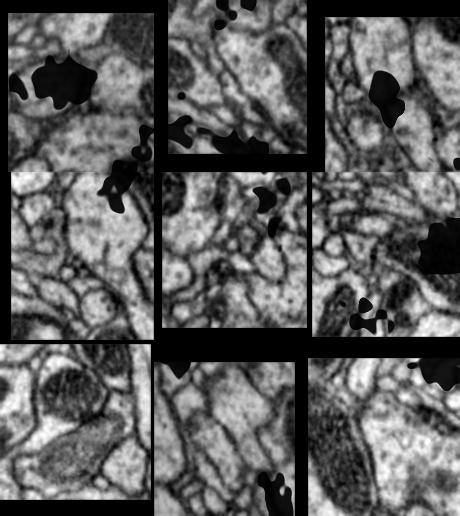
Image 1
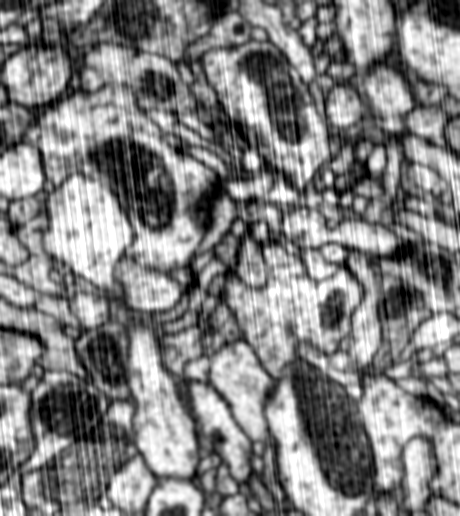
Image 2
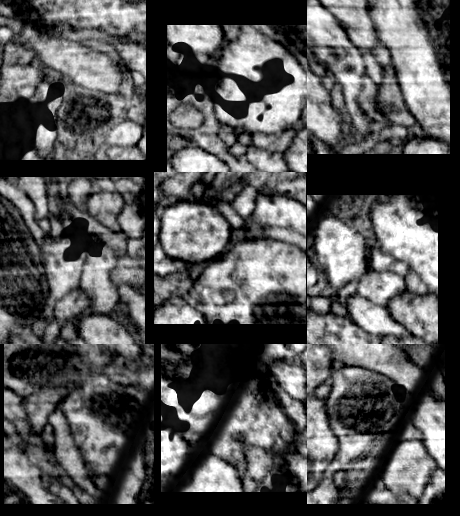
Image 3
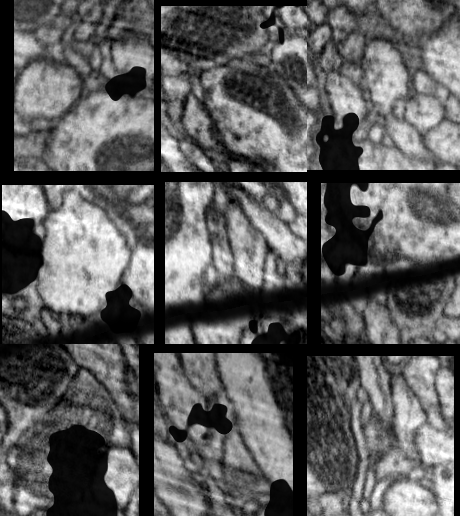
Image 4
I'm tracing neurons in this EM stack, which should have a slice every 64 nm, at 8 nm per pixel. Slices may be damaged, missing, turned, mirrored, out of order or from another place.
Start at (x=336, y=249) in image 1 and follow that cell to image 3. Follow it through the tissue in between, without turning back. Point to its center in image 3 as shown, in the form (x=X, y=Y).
(x=14, y=54)

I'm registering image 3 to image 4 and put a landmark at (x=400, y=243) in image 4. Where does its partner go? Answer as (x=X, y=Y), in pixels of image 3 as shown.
(x=57, y=18)

